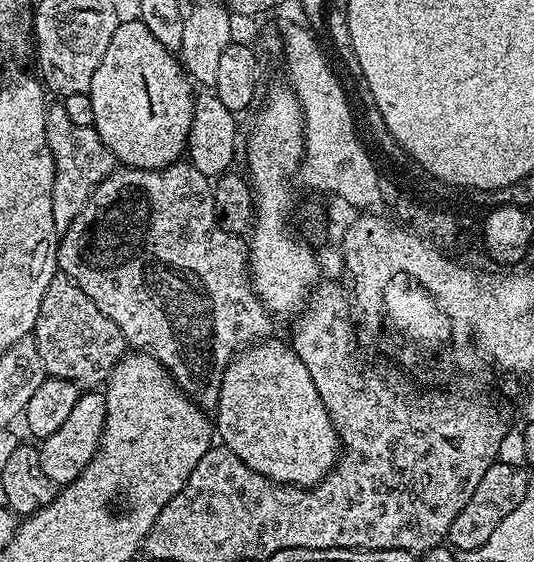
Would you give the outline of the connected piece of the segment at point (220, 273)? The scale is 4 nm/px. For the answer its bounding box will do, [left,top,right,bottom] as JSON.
[57,160,271,412]

